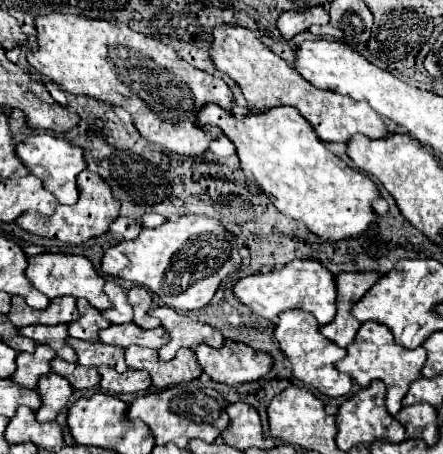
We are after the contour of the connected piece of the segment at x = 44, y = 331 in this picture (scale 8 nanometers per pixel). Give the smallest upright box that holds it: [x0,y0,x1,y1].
[18,324,76,362]

